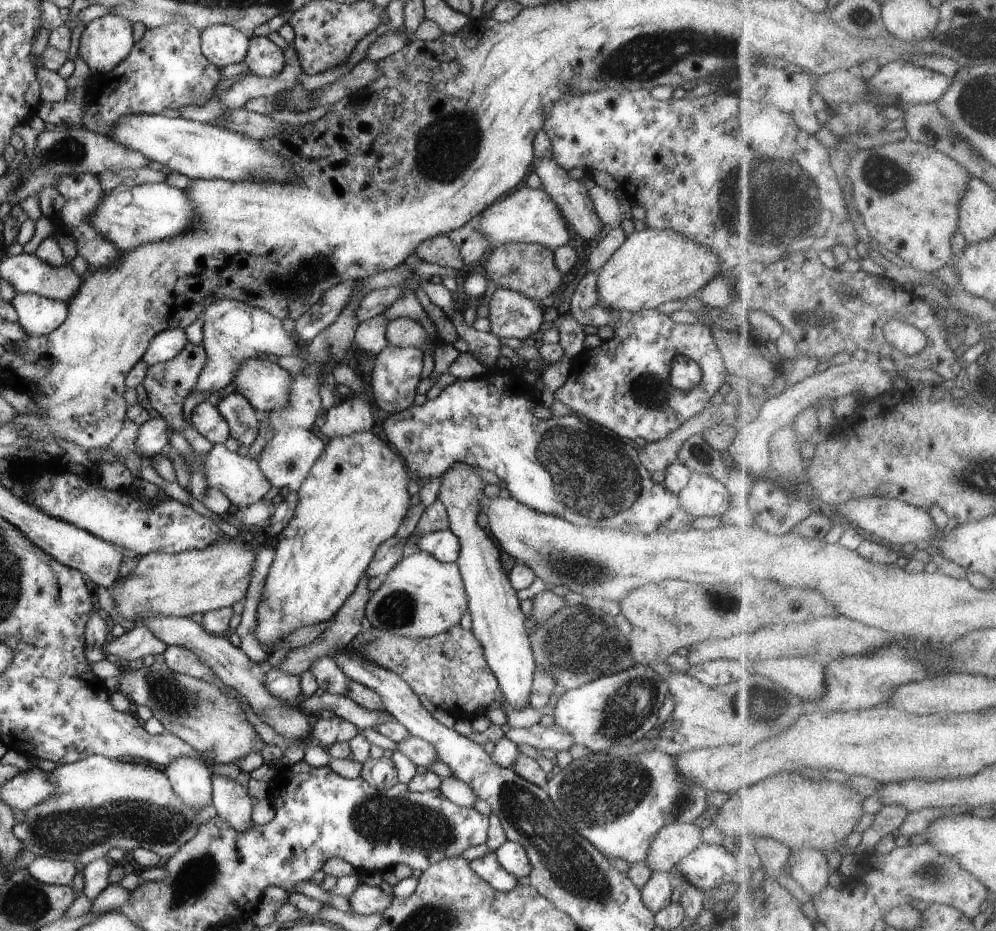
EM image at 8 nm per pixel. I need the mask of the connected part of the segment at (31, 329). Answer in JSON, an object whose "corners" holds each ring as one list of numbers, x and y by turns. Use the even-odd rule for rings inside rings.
{"corners":[[16,293,10,303,18,316,17,324,26,335,32,337,41,337,53,332,64,323,68,315,66,302,36,294]]}

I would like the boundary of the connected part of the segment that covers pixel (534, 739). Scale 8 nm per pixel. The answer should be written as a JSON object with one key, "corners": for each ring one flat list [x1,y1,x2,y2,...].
{"corners":[[538,723,530,728,512,728,506,732,505,738,516,745,526,744,537,751,552,750,556,753,568,751,575,744,572,736,556,724,544,727]]}

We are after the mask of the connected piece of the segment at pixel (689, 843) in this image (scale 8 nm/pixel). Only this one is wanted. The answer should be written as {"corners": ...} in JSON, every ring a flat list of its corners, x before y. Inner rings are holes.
{"corners":[[674,823,664,826,649,845,647,858,644,860,646,867,651,873,657,871,668,872,688,853,693,852,699,845,703,844,702,829,692,823]]}

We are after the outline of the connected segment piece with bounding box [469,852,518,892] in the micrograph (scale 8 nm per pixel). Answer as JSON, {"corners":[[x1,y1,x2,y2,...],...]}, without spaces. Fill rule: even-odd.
{"corners":[[494,852,488,853,482,858,469,862,470,869,481,880,484,880,492,889,496,891,509,892,518,885,517,879,506,872,497,862]]}

